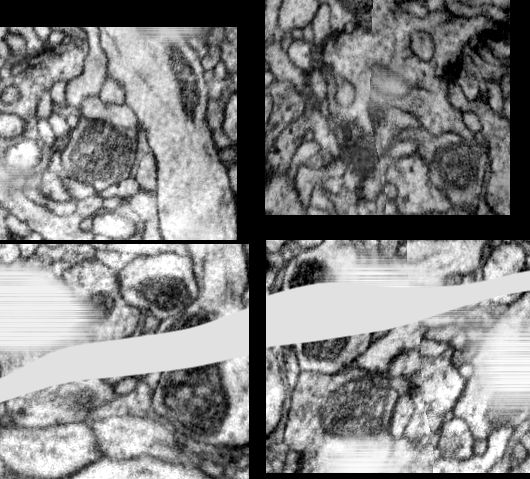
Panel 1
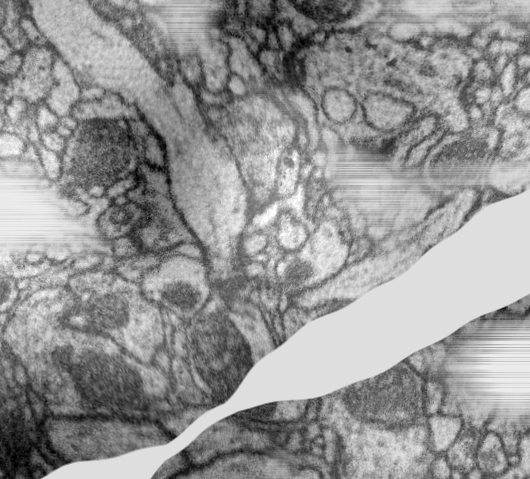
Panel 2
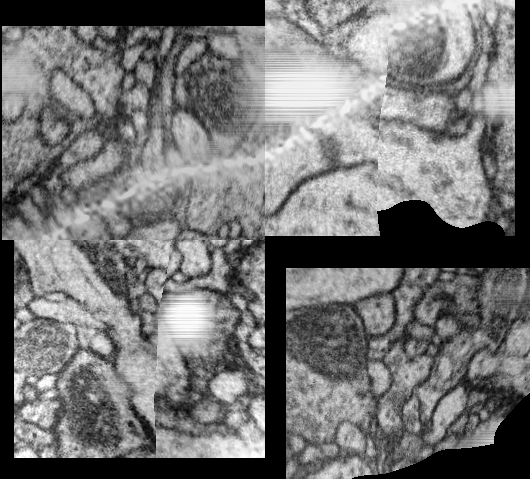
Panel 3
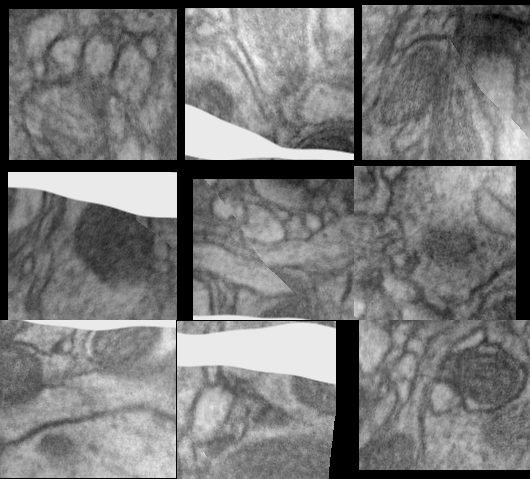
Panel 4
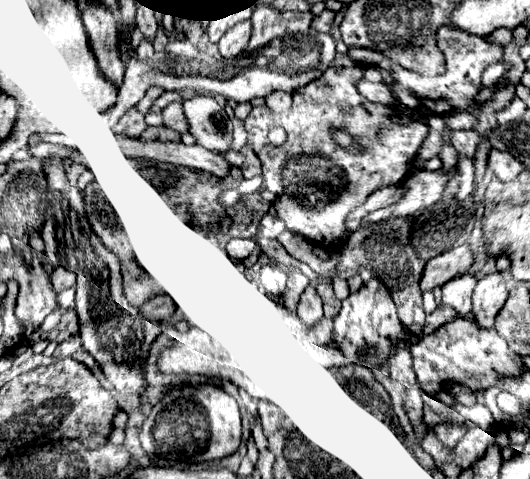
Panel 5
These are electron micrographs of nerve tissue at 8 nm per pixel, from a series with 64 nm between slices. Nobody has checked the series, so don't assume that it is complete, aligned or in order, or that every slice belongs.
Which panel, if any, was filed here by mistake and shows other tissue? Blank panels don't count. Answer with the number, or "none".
none

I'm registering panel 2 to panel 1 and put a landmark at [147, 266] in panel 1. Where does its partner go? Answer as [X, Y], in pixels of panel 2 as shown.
[154, 269]

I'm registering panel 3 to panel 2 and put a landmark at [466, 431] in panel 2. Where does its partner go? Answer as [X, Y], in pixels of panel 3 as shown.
[395, 387]

